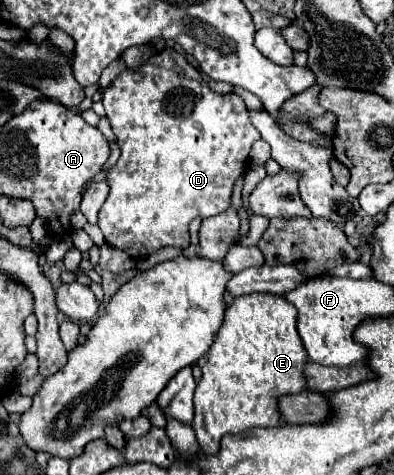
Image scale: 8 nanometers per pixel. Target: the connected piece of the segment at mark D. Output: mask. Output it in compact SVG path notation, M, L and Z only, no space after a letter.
M163 51L163 53L155 55L155 57L151 57L137 71L125 69L111 85L111 117L107 117L107 119L111 121L111 129L113 129L113 133L117 137L117 145L121 149L121 157L119 157L117 165L113 165L111 171L107 173L107 183L111 185L111 193L109 193L107 201L103 203L103 207L99 211L99 229L103 231L105 241L109 245L127 251L131 257L139 257L143 253L153 253L153 251L157 251L161 247L167 247L167 245L171 245L171 247L187 247L191 243L191 239L189 239L189 223L195 217L203 217L205 219L205 217L211 217L211 215L219 215L231 205L233 185L235 185L237 177L247 167L247 155L251 151L251 145L259 139L259 131L251 125L243 99L237 97L235 93L229 93L229 95L213 93L209 89L209 85L205 83L205 79L201 77L201 73L195 67L191 67L175 51Z

